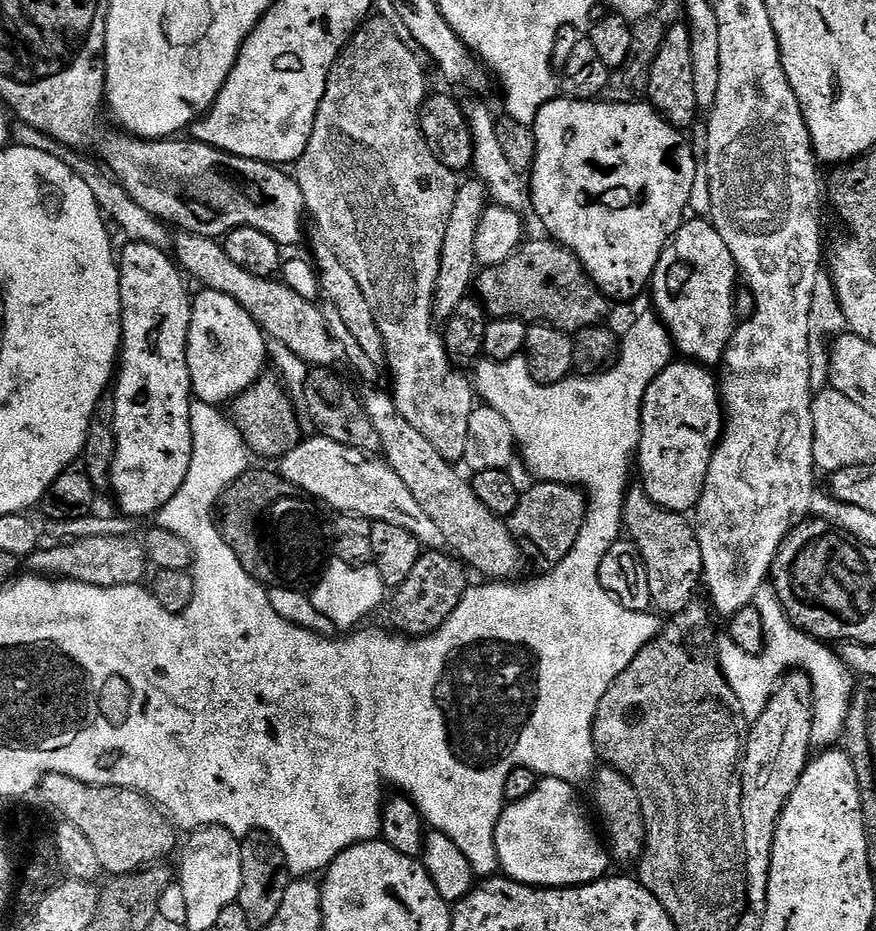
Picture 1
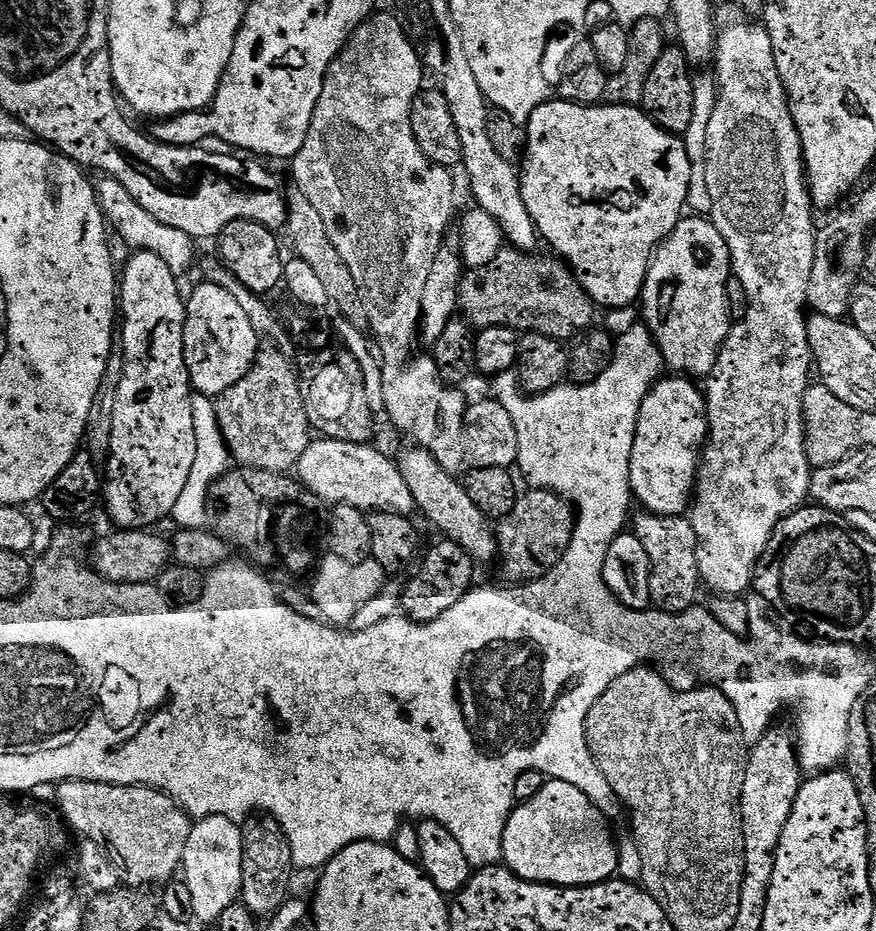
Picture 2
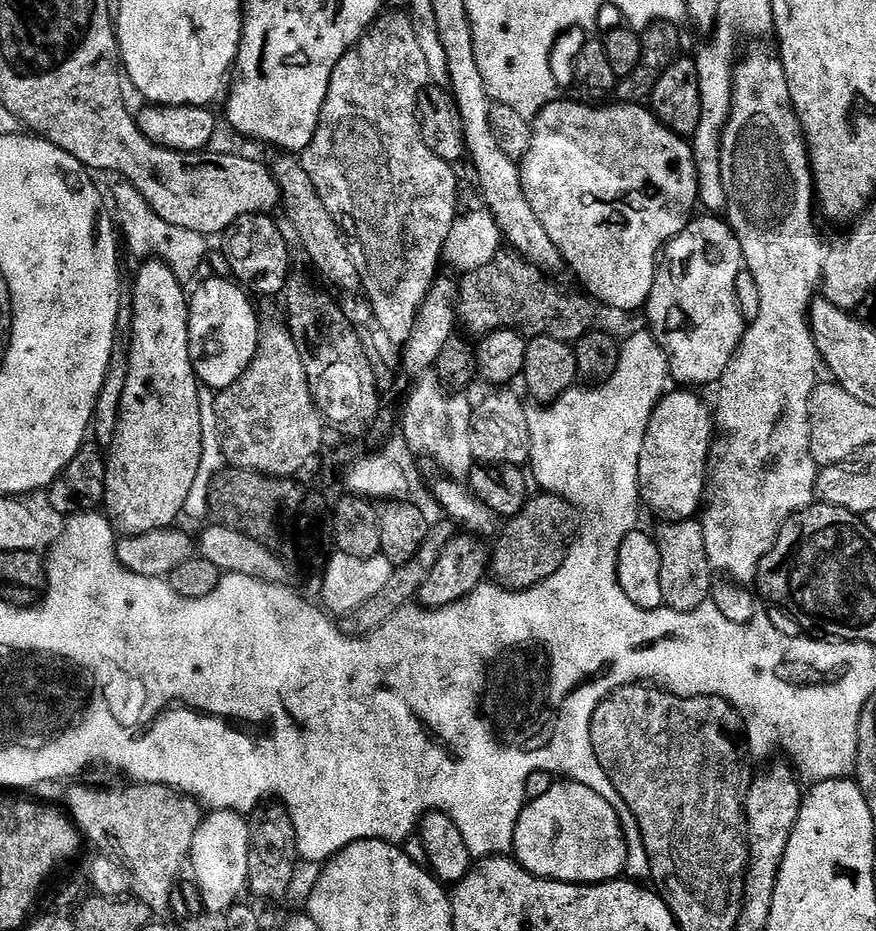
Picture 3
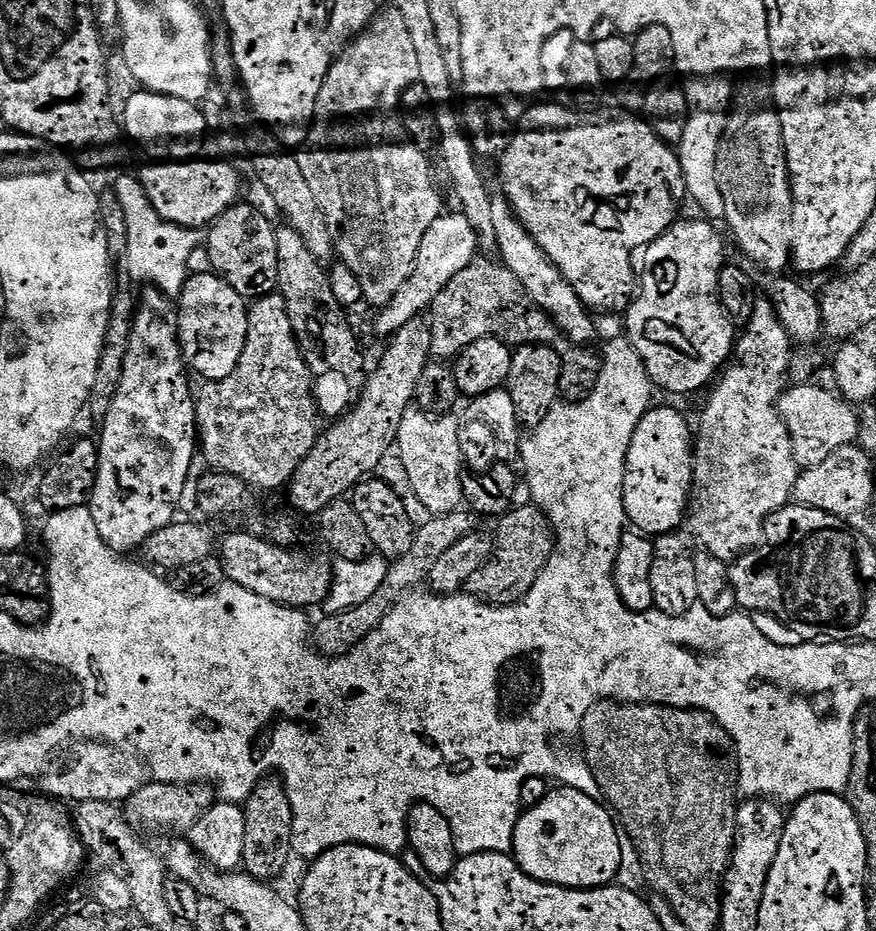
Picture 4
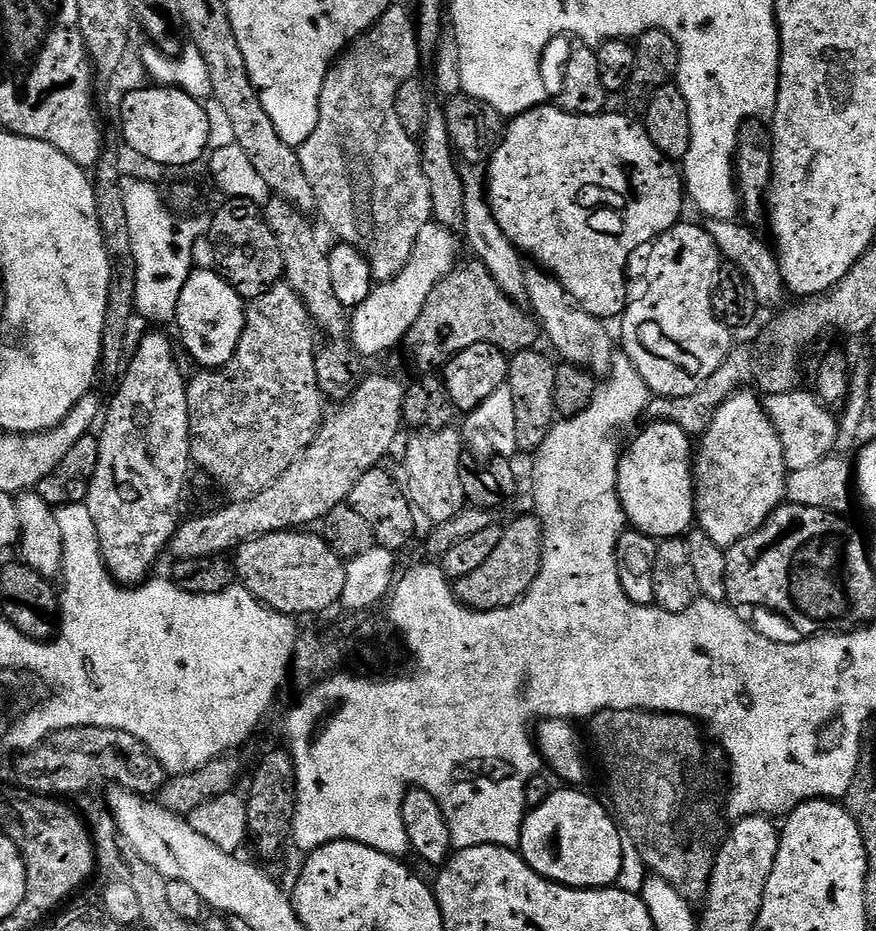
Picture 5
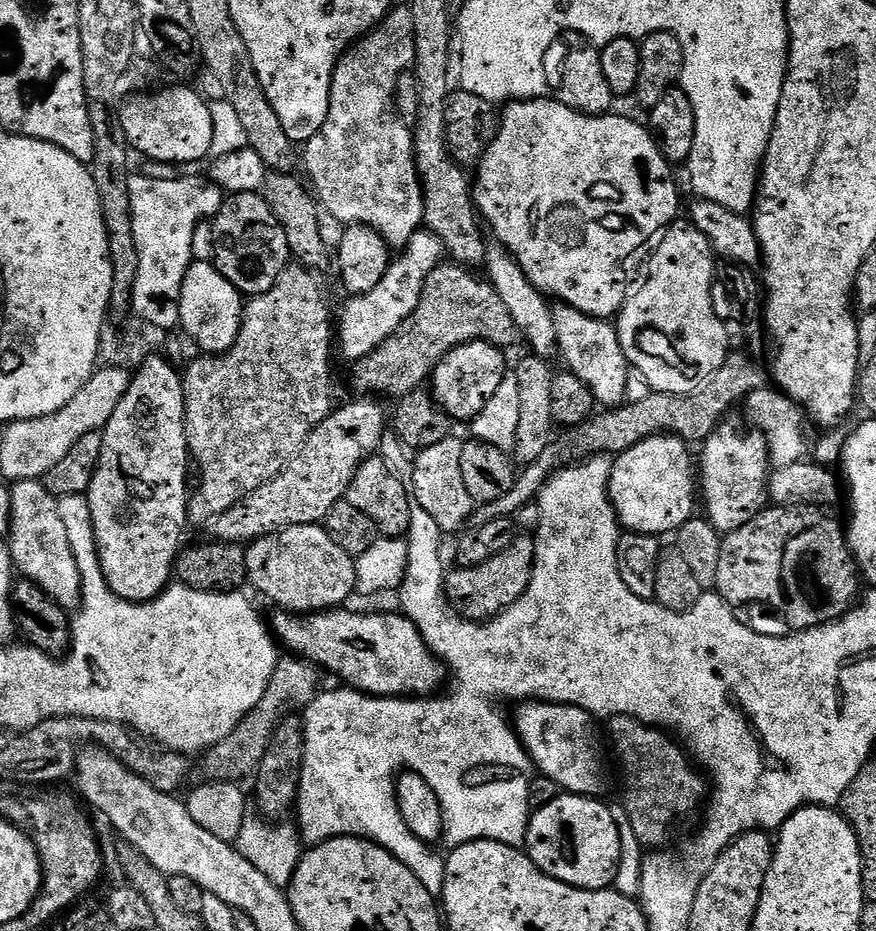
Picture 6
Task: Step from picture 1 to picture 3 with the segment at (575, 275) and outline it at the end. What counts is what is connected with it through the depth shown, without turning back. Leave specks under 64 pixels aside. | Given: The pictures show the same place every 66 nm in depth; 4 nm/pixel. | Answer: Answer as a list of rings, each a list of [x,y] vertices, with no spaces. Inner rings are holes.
[[[501,251],[486,266],[465,272],[456,290],[455,319],[473,338],[494,331],[512,331],[522,337],[545,336],[575,342],[584,335],[584,316],[576,304],[550,289],[540,289],[540,279],[527,261],[511,251]]]

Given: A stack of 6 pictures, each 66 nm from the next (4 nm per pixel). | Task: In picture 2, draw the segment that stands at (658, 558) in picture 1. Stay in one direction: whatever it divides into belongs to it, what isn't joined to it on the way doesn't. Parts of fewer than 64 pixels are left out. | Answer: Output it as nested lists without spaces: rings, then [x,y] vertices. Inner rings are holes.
[[[644,510],[636,520],[634,534],[646,546],[652,566],[650,590],[652,603],[661,612],[679,614],[697,603],[702,589],[698,566],[698,538],[691,519],[684,516],[654,516]]]

